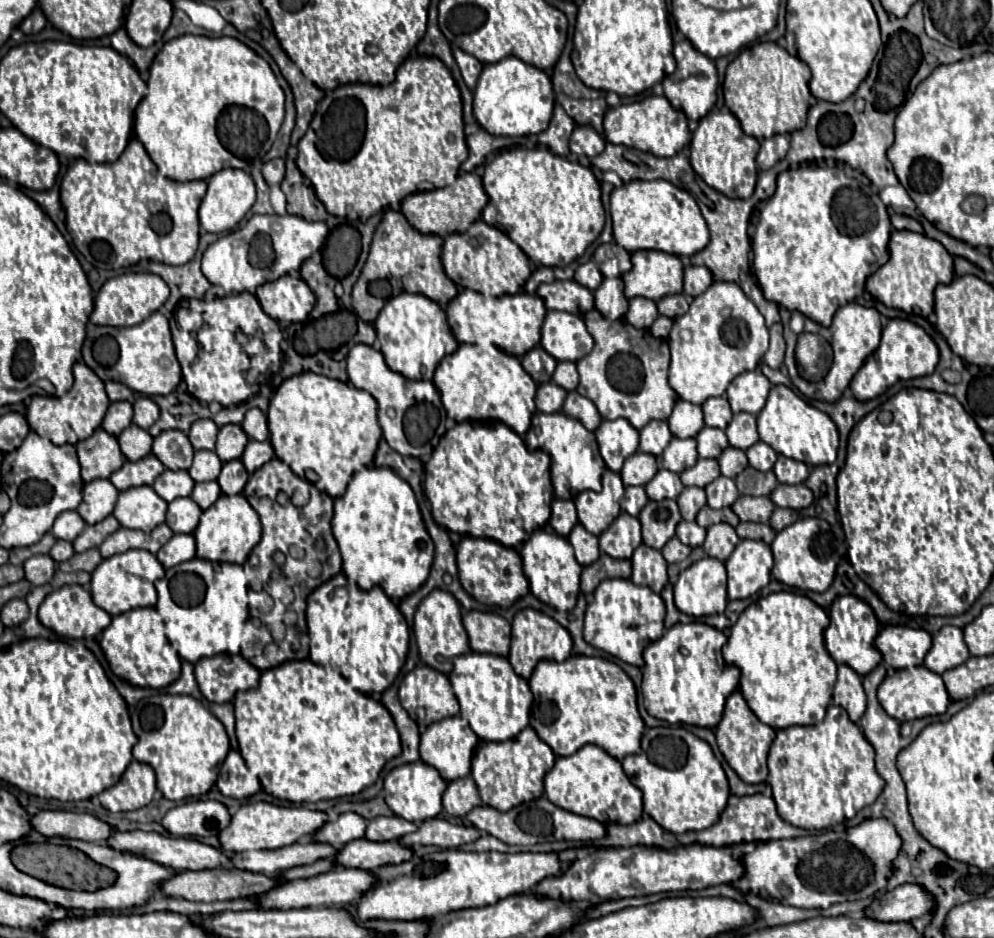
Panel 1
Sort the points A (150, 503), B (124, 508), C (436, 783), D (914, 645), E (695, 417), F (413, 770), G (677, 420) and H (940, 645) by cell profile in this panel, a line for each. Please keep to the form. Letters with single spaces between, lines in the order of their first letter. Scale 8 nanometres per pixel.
A B
C F
D
E G
H

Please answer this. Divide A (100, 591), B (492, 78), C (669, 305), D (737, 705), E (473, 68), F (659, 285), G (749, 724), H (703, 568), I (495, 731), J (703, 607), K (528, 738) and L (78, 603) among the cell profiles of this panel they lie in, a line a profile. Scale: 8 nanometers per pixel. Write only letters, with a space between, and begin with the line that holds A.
A
B
C
D G
E
F
H J
I
K
L

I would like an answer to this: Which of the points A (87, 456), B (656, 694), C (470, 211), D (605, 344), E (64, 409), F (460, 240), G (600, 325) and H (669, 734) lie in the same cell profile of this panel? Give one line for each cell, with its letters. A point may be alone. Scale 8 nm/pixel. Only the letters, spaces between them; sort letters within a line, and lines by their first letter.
A
B
C
D G
E
F
H

